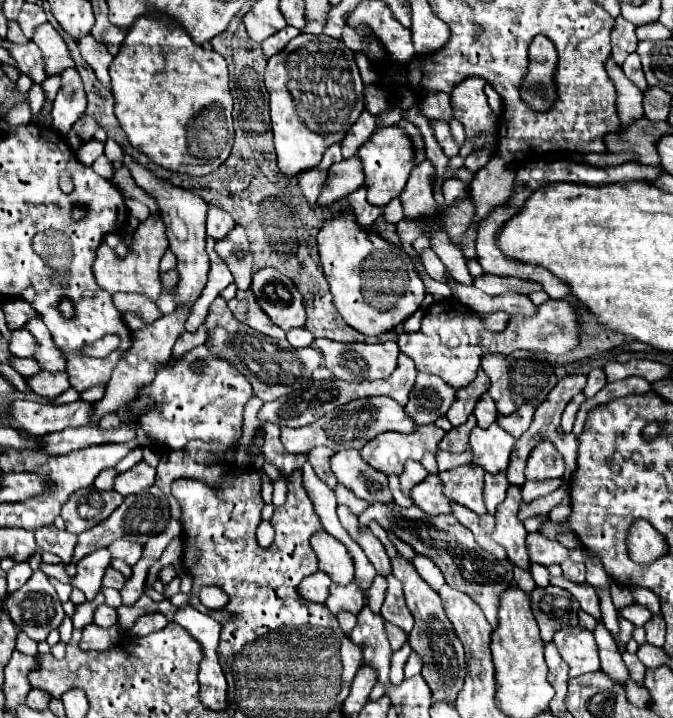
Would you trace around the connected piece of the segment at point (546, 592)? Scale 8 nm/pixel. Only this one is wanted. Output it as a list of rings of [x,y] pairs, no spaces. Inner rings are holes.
[[[558,586],[536,588],[530,594],[530,602],[544,642],[552,642],[554,634],[562,630],[562,626],[578,626],[576,614],[580,606],[568,590]]]

